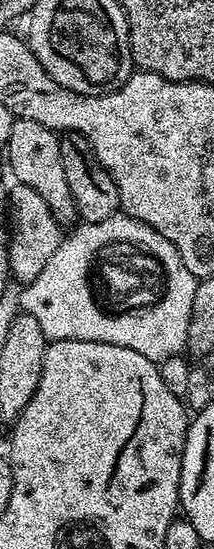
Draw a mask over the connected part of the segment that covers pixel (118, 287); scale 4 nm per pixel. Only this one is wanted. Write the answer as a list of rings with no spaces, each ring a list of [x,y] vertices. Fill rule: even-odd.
[[[134,240],[106,241],[101,250],[93,254],[88,263],[87,273],[84,273],[84,283],[88,286],[89,294],[107,286],[117,296],[117,300],[121,300],[121,314],[123,314],[123,296],[125,296],[125,312],[155,308],[157,294],[163,298],[167,294],[167,278],[169,271],[164,260],[156,255],[156,251],[149,250],[144,244],[136,243]]]

